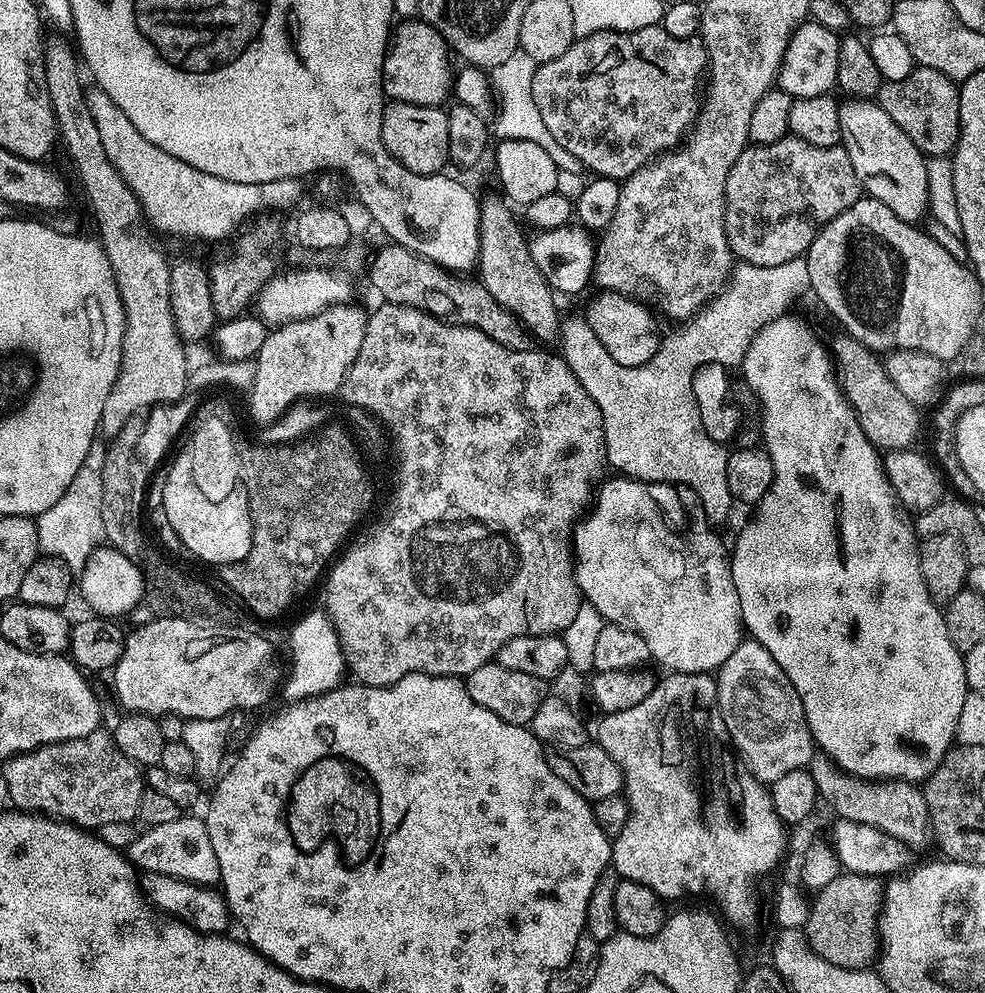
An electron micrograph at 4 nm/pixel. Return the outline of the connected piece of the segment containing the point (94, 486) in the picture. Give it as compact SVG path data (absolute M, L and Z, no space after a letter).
M99 467L80 468L78 474L74 474L70 486L66 486L66 494L62 494L62 498L58 498L50 510L35 517L41 553L59 557L73 570L83 568L93 549L99 547L104 540L103 509L102 474Z

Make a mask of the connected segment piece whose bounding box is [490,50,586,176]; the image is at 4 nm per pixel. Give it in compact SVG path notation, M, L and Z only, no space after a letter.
M515 51L510 58L506 58L506 62L502 62L496 68L491 69L490 83L494 89L495 99L498 101L498 111L495 113L496 128L494 124L494 132L500 140L525 140L526 142L535 142L537 146L542 146L542 150L546 150L546 154L550 154L550 158L554 162L554 166L561 173L569 172L572 176L585 175L586 169L584 164L574 158L574 154L570 154L566 150L562 150L562 146L558 146L558 142L554 142L554 138L550 135L550 130L546 130L546 125L542 122L542 114L538 114L538 108L534 106L532 95L530 94L530 82L536 73L536 64L522 51Z

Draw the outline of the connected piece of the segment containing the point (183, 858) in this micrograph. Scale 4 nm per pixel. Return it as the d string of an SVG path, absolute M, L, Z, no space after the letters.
M182 814L163 826L145 827L126 850L128 859L141 873L170 874L170 878L186 882L215 885L220 879L220 867L214 845L210 843L208 825L201 817L199 820L192 815L196 814Z

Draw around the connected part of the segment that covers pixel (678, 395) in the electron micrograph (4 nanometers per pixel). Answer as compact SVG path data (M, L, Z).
M804 256L790 258L780 266L754 266L743 262L731 269L721 291L717 292L699 312L687 322L681 323L677 332L661 339L655 354L642 365L633 368L622 366L610 358L606 346L598 342L594 330L590 330L583 315L565 315L560 322L558 337L559 355L564 357L566 366L574 370L574 378L582 382L586 394L594 398L598 410L602 410L604 427L604 450L609 465L617 468L617 473L649 484L661 486L683 486L694 490L706 514L709 525L717 526L732 512L734 501L730 486L726 486L726 462L729 449L723 443L714 441L703 429L703 420L695 402L691 388L692 375L704 363L720 363L725 366L743 365L744 354L753 337L762 325L785 313L799 296L809 295L808 262Z

